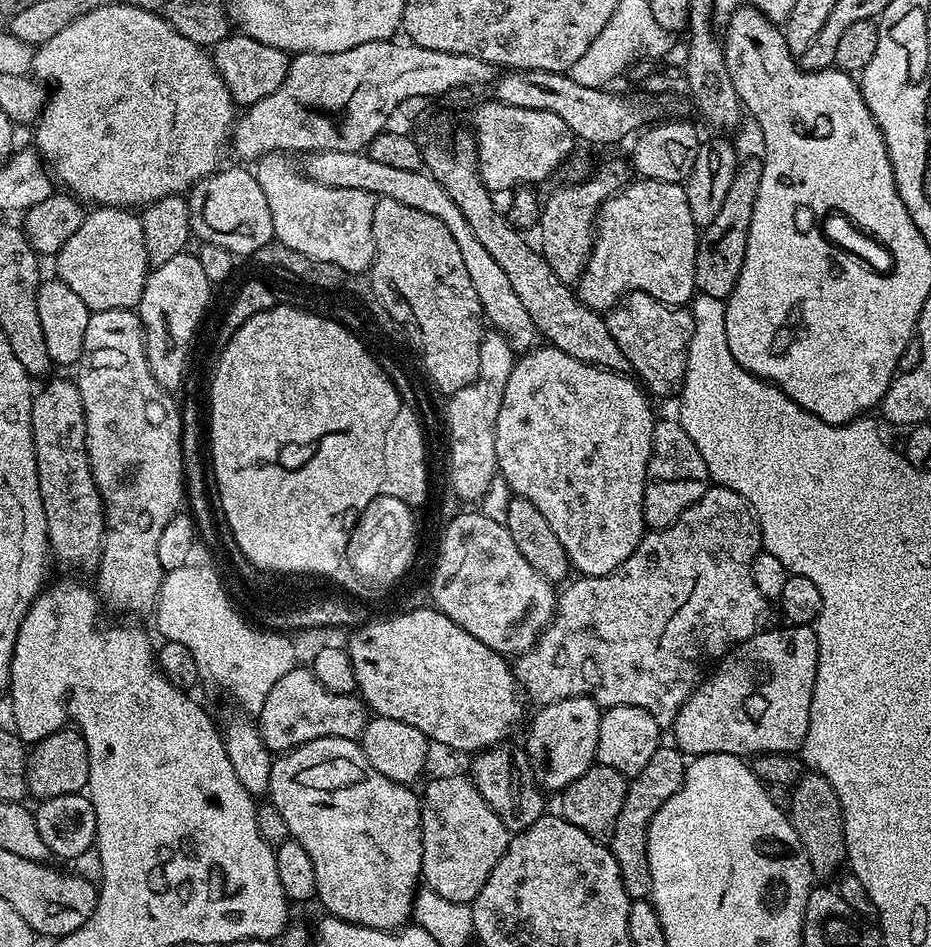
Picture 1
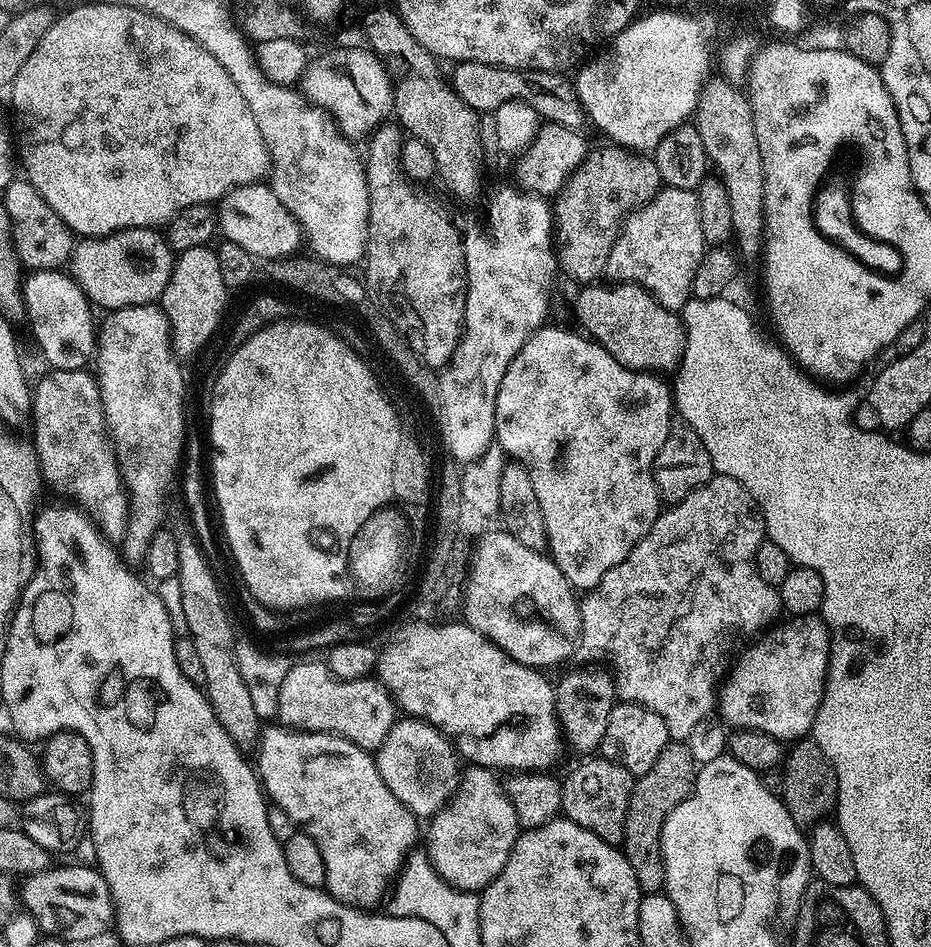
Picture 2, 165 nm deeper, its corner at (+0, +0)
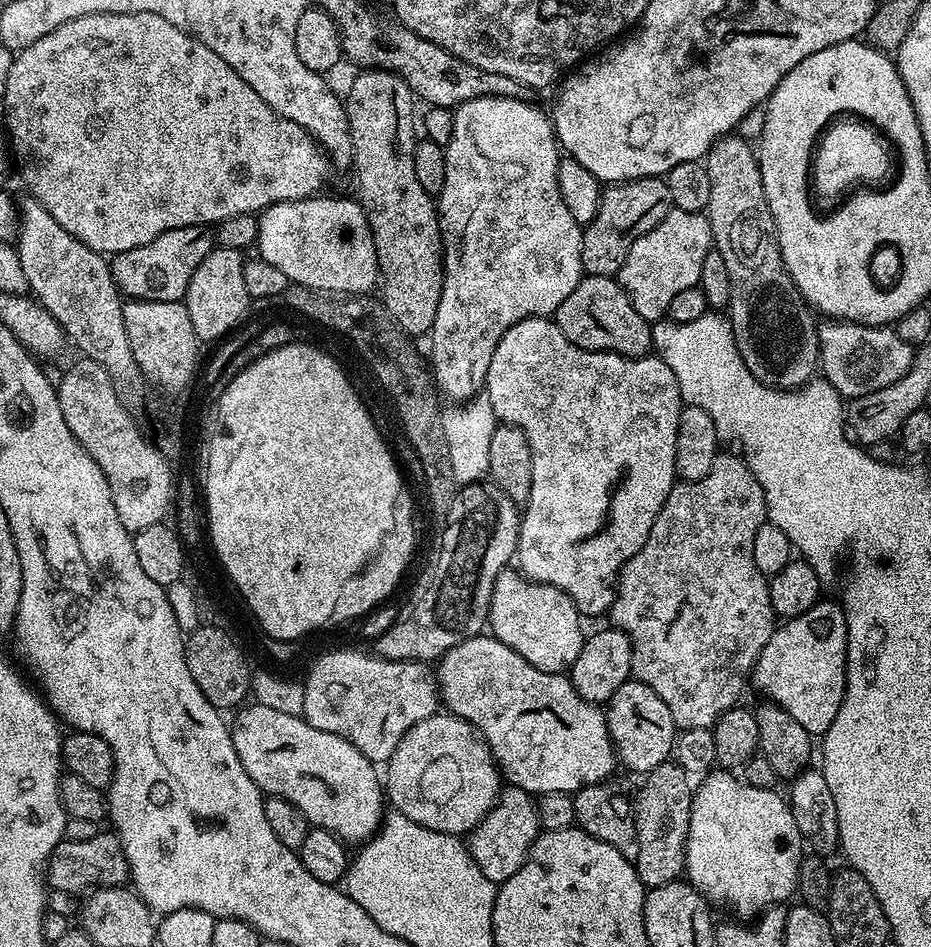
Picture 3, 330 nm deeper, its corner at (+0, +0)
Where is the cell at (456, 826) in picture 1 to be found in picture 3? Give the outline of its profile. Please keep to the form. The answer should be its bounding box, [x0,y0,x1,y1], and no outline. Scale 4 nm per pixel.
[467,786,541,886]

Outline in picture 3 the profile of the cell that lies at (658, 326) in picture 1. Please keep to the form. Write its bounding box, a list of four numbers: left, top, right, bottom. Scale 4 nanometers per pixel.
[554,275,653,356]

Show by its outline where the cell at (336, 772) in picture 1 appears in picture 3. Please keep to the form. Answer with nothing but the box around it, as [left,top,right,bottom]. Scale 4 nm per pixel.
[230,702,386,846]

